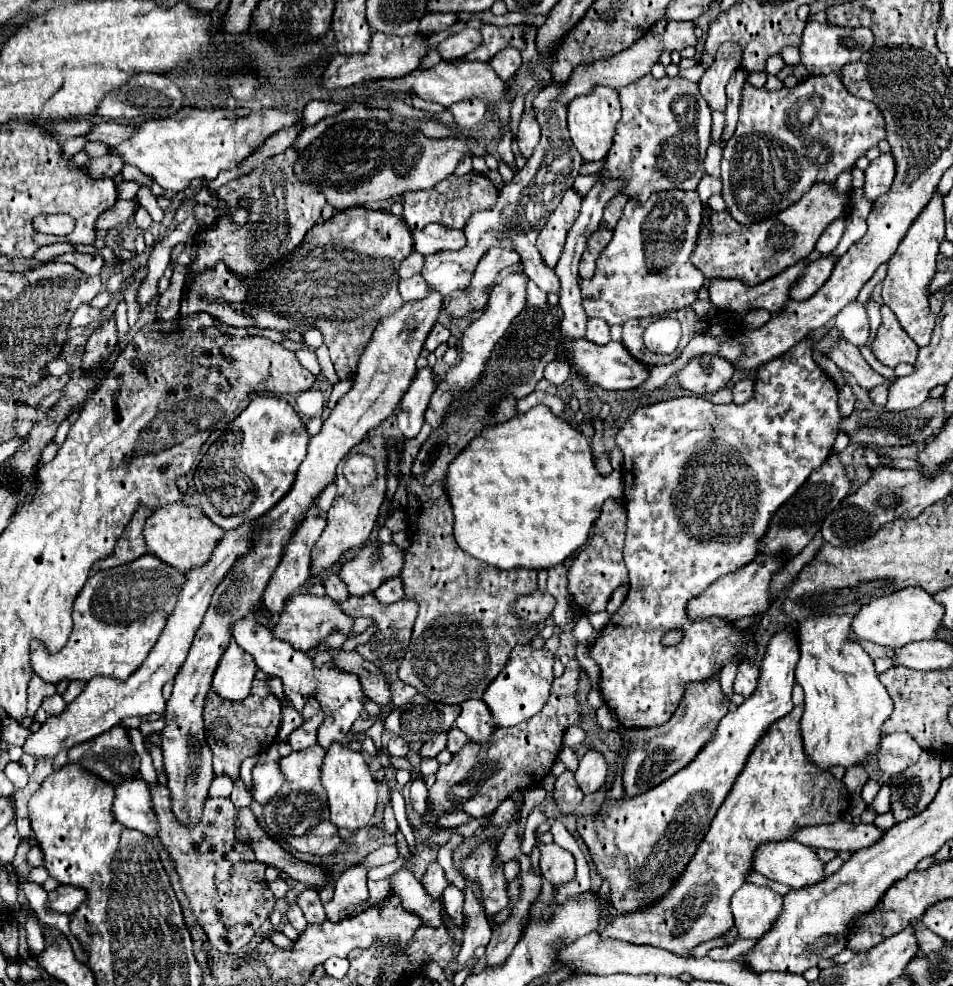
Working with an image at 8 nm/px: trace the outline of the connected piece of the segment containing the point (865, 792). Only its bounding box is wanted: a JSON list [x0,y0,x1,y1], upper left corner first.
[862,780,880,804]

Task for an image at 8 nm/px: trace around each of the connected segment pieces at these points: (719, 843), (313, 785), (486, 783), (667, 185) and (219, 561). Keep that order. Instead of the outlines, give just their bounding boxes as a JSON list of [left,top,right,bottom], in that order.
[[600,706,850,958],[264,746,342,856],[420,660,580,828],[600,74,712,202],[24,522,252,760]]

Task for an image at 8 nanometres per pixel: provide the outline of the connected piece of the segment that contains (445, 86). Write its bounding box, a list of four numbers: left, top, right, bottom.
[370,60,512,120]

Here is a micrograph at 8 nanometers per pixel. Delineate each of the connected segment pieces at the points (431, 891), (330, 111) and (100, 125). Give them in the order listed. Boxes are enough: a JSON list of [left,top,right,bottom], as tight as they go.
[[422,862,450,900],[304,100,342,126],[86,120,136,148]]

